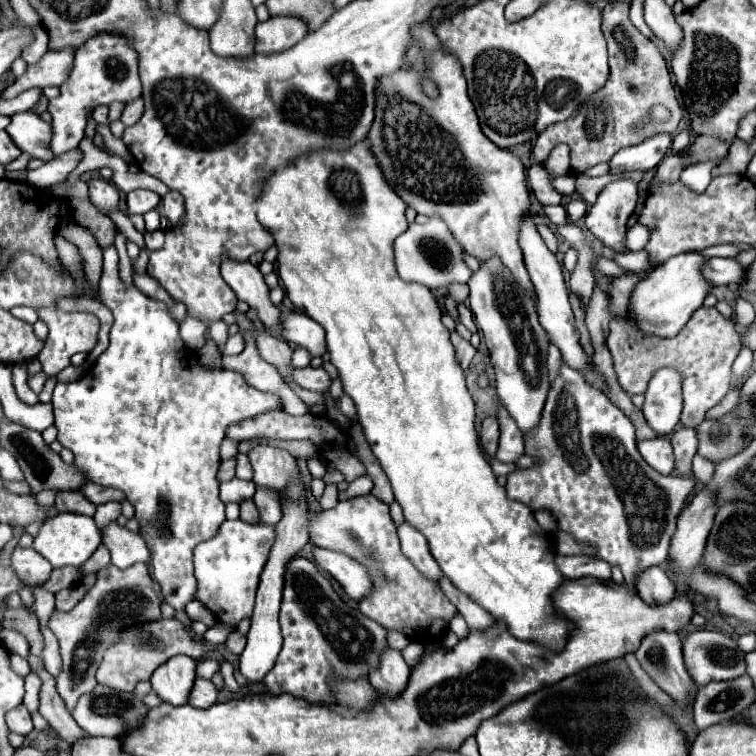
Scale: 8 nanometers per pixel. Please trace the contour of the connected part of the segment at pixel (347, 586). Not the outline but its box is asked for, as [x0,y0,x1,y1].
[314,549,374,601]

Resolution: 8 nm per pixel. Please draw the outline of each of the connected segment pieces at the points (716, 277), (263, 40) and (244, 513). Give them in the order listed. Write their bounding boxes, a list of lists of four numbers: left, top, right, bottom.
[[702,259,744,285],[256,15,308,53],[240,501,260,523]]

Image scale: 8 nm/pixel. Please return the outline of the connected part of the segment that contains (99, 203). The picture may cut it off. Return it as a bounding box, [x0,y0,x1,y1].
[88,177,118,213]

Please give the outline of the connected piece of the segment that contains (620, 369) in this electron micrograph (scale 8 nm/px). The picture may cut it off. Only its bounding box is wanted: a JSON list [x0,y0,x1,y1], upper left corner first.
[608,307,742,427]

